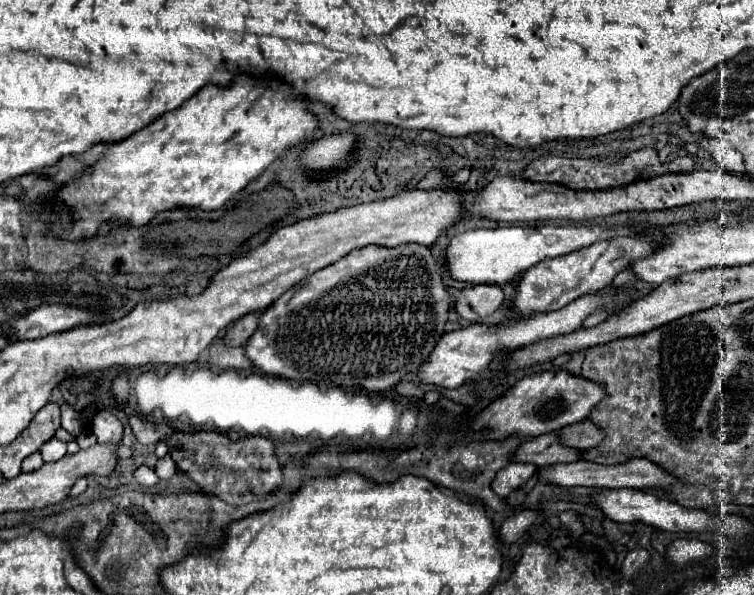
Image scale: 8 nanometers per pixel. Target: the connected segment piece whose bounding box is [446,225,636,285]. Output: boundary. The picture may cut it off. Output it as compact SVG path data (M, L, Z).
M544 225L538 229L528 229L528 227L498 227L498 229L472 229L466 233L456 235L446 251L450 273L458 281L468 281L468 283L498 283L504 285L512 281L518 273L524 273L532 265L552 259L558 255L566 255L570 251L576 251L580 247L586 247L588 243L602 239L614 239L618 235L634 235L636 229L628 227L616 227L616 229L604 229L604 227L586 227L586 225L576 225L576 227L556 227L556 225Z

